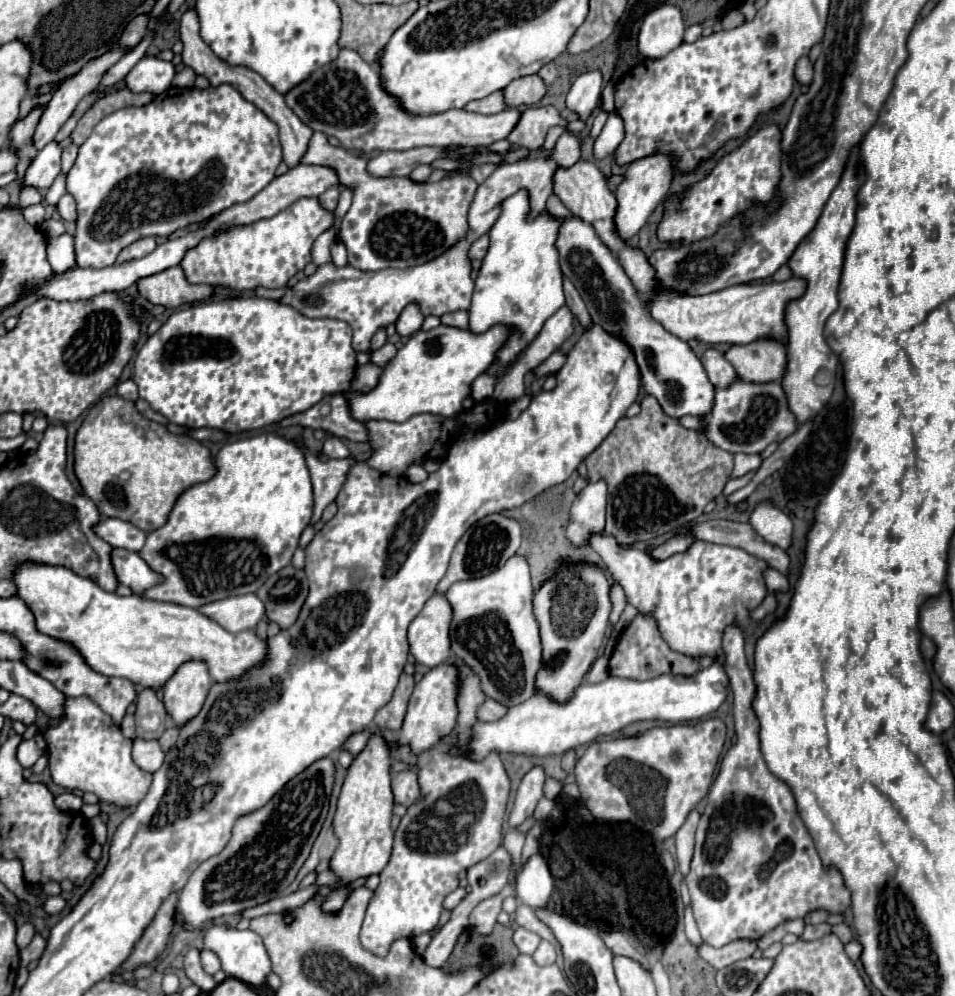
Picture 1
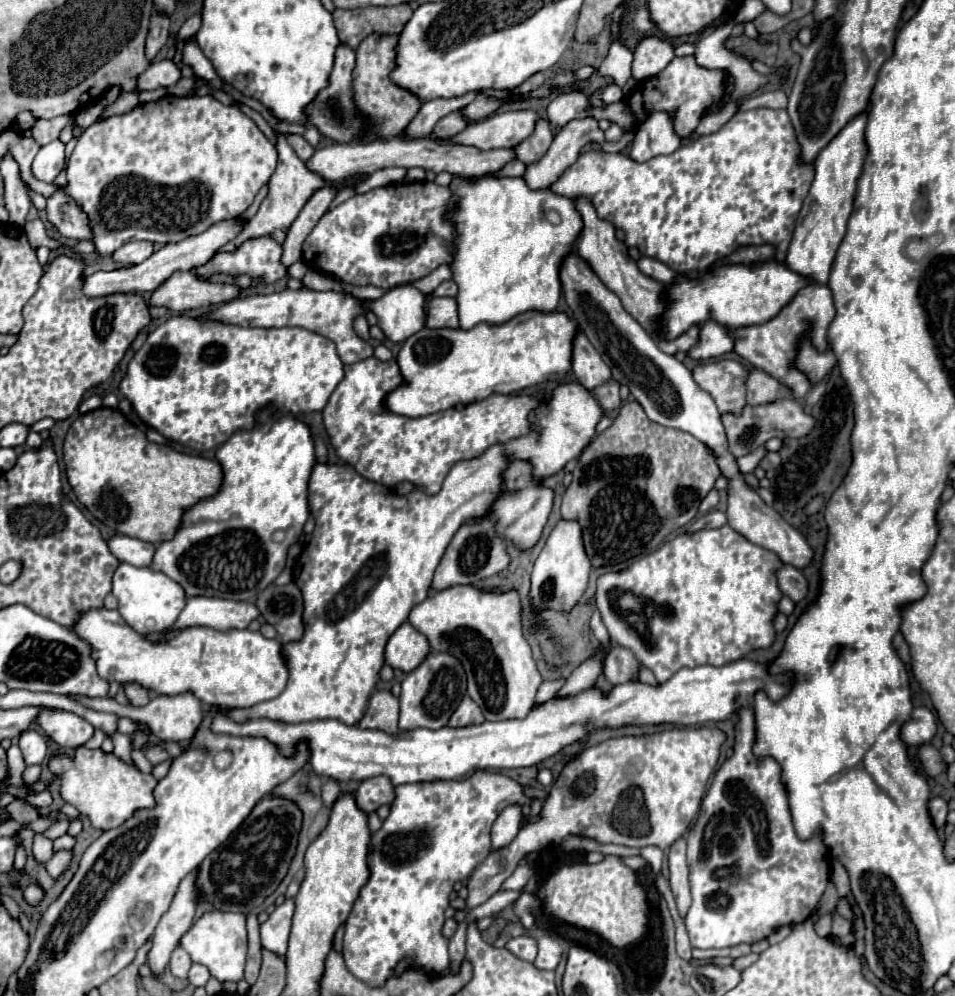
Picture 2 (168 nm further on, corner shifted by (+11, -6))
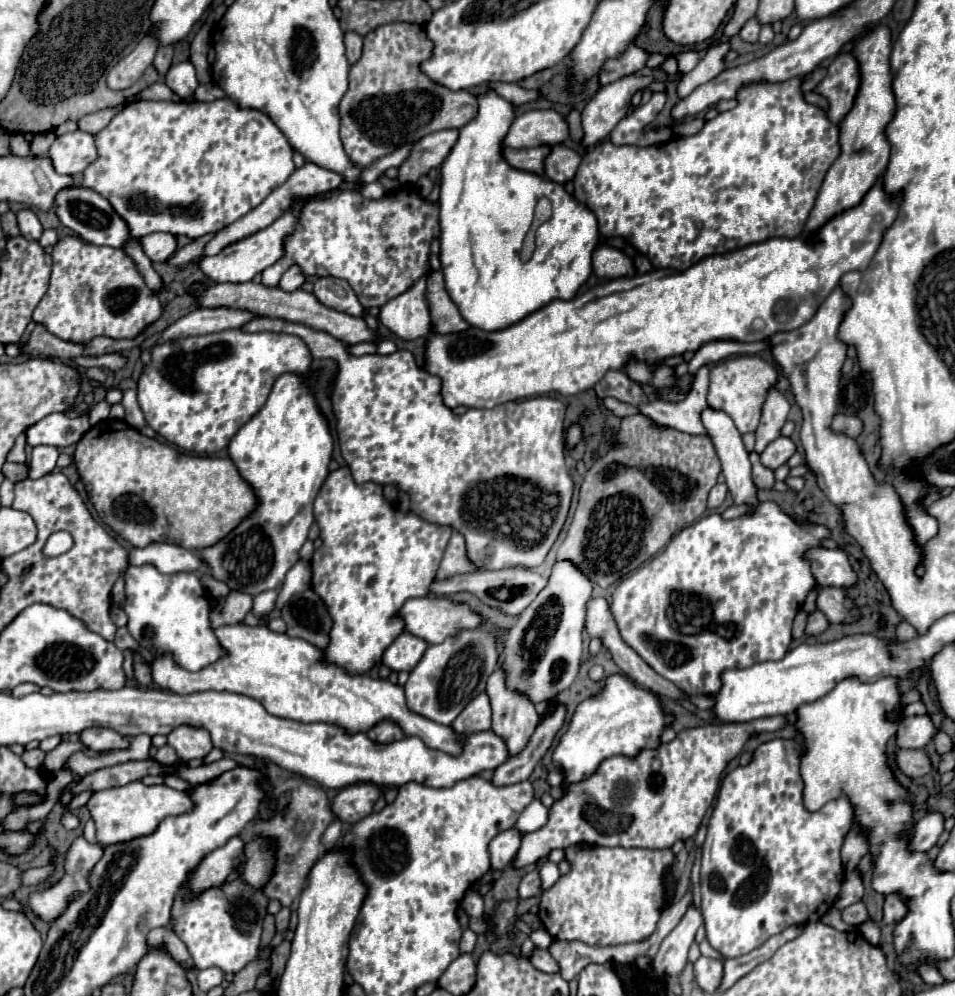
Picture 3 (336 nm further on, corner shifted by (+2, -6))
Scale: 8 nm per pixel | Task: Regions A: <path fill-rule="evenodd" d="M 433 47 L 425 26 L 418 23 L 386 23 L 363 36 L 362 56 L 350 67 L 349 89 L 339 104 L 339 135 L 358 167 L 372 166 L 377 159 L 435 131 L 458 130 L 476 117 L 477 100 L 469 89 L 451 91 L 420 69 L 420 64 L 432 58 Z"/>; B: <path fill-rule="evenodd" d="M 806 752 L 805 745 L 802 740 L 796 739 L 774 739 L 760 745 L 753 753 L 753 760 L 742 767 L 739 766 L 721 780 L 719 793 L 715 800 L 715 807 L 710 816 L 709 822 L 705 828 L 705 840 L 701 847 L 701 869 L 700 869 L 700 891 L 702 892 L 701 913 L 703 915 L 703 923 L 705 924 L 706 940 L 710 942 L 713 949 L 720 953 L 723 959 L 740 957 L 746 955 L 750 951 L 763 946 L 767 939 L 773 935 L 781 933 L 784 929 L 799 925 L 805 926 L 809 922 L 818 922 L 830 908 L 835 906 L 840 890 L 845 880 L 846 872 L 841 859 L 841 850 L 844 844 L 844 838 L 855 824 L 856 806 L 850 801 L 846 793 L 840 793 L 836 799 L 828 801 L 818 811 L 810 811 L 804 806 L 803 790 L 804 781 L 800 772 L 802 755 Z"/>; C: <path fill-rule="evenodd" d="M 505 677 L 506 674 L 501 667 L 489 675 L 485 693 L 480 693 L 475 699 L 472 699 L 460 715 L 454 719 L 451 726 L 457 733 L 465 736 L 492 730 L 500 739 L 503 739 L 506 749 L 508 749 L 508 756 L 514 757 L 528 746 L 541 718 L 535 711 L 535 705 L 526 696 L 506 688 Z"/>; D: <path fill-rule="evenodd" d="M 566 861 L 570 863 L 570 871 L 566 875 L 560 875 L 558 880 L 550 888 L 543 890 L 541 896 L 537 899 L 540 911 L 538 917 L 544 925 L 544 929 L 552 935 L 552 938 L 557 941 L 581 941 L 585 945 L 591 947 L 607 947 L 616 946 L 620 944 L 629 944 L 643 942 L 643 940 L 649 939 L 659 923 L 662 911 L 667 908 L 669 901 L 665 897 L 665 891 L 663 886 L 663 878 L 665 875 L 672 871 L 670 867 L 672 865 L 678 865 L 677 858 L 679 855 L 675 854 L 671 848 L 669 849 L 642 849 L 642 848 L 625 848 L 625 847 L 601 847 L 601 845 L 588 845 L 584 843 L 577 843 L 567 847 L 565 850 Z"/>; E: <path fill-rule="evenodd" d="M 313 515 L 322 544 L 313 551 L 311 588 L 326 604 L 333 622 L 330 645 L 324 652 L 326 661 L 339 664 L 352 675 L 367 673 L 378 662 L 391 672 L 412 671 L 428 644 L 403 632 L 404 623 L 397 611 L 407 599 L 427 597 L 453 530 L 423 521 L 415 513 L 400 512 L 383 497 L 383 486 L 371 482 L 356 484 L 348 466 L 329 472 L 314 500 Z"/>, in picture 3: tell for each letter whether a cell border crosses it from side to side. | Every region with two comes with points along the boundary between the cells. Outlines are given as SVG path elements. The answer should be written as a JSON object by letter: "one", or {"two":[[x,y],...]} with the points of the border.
{"A":"one","B":"one","C":{"two":[[485,691],[490,703],[491,729]]},"D":"one","E":{"two":[[402,631],[385,648],[381,654],[380,662]]}}

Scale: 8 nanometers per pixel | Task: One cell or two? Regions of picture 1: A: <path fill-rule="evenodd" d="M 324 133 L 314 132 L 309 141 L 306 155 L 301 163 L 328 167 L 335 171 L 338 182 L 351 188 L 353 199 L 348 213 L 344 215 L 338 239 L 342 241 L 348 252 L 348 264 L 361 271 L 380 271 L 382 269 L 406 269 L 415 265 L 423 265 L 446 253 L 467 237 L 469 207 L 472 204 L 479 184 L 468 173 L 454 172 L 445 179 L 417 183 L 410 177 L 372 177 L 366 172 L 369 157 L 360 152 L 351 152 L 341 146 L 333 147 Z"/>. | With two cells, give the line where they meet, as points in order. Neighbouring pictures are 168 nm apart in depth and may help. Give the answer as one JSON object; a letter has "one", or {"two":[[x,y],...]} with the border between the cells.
{"A":"one"}

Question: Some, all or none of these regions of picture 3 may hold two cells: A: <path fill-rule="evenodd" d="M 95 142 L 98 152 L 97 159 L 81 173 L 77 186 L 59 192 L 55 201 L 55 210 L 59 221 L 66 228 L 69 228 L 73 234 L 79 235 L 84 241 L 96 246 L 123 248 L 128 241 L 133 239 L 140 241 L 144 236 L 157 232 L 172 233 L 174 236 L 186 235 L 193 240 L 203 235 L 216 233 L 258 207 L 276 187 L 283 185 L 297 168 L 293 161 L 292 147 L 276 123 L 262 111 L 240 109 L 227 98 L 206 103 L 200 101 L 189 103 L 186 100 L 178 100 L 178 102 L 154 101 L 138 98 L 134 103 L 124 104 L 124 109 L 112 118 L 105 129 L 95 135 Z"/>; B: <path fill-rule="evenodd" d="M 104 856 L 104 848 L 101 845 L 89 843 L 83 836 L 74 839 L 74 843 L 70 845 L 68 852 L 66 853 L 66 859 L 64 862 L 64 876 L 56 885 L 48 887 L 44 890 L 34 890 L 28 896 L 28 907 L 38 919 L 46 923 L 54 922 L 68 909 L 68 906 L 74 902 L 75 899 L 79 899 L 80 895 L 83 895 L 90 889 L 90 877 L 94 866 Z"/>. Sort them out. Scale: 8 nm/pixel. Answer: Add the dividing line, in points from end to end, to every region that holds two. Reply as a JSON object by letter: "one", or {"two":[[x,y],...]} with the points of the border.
{"A":{"two":[[79,184],[99,192],[123,218],[134,238]]},"B":"one"}

